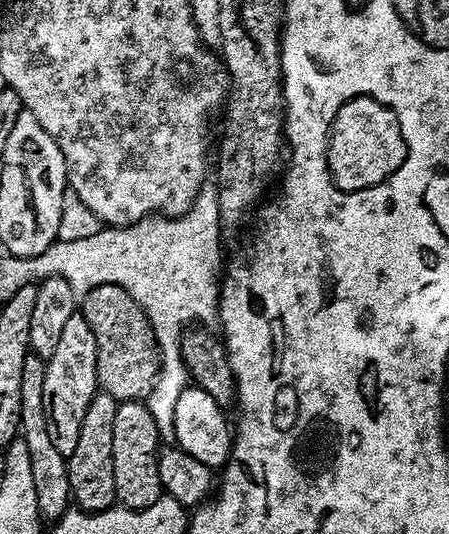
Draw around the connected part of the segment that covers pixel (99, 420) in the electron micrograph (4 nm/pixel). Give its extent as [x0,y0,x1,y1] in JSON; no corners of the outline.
[66,390,118,511]

